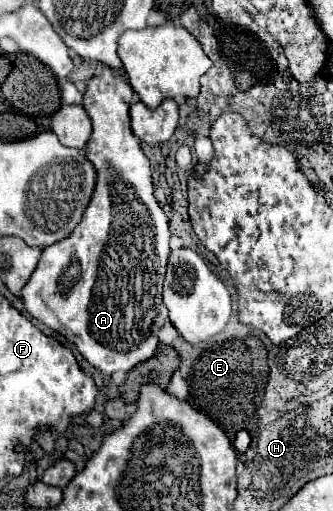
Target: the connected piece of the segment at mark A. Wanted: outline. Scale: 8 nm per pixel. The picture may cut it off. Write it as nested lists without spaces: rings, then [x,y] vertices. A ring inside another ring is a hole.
[[[102,67],[102,71],[86,83],[84,109],[90,115],[94,127],[86,147],[86,157],[94,163],[98,173],[96,191],[90,199],[90,205],[84,211],[82,221],[76,225],[70,237],[42,251],[36,271],[22,289],[22,303],[26,311],[44,325],[56,329],[66,339],[70,339],[94,367],[108,375],[116,371],[130,371],[138,363],[148,361],[158,347],[158,331],[168,321],[168,309],[162,303],[162,283],[166,275],[166,263],[170,257],[168,217],[154,199],[148,157],[142,153],[140,143],[130,131],[128,109],[132,95],[134,91],[128,79],[114,77],[110,67]]]

